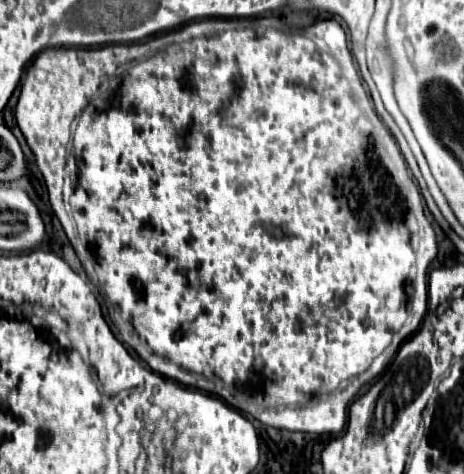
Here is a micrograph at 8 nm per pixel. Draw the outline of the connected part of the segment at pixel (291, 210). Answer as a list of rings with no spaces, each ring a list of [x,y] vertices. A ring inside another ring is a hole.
[[[277,16],[228,20],[204,18],[156,35],[145,42],[110,44],[97,48],[48,48],[40,52],[26,68],[20,84],[16,122],[36,158],[38,170],[46,180],[50,206],[58,216],[79,260],[88,258],[88,250],[80,250],[80,236],[84,236],[96,248],[96,272],[104,292],[98,286],[96,276],[88,278],[98,288],[113,324],[126,345],[134,348],[136,354],[154,372],[184,386],[216,394],[230,406],[254,416],[266,426],[284,428],[290,432],[338,434],[346,426],[348,406],[358,390],[386,370],[402,342],[414,334],[422,323],[428,304],[428,268],[437,256],[437,244],[432,223],[424,213],[423,204],[426,204],[426,200],[392,130],[376,112],[376,104],[362,74],[358,74],[358,60],[351,55],[343,28],[334,19],[326,19],[294,30],[293,26]]]

